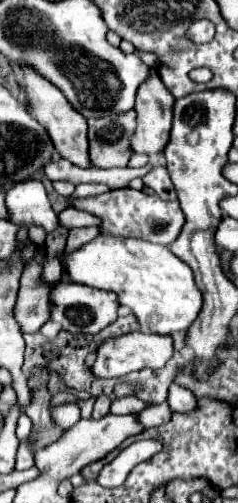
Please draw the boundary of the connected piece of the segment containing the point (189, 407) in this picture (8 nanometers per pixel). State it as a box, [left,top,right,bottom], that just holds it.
[167,383,197,413]

